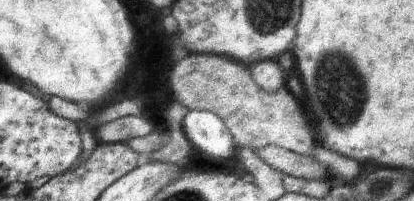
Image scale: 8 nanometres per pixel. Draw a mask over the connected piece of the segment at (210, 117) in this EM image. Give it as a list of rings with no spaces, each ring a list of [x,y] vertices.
[[[191,109],[183,118],[182,127],[187,139],[201,152],[215,159],[237,159],[233,136],[215,113]]]

